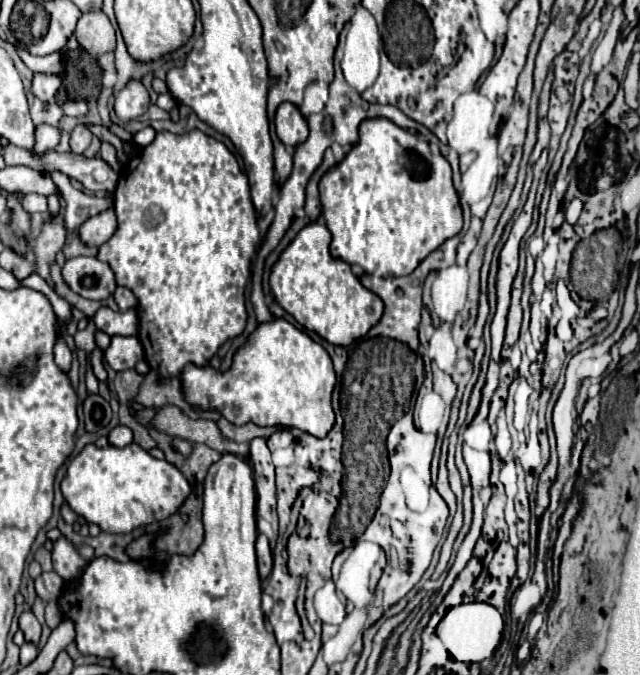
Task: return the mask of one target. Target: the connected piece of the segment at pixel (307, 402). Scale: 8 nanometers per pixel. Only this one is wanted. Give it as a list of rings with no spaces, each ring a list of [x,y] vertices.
[[[284,318],[258,324],[248,342],[236,352],[228,372],[220,374],[210,366],[198,368],[188,364],[180,378],[190,404],[216,408],[234,424],[254,422],[258,426],[298,428],[316,438],[324,438],[334,426],[330,400],[336,386],[336,374],[332,360],[318,342]]]

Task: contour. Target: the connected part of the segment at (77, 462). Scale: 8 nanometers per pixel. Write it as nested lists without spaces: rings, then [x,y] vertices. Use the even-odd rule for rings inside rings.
[[[134,442],[124,448],[96,448],[94,444],[88,444],[70,462],[60,488],[76,514],[110,534],[128,534],[134,528],[166,520],[176,514],[190,496],[190,484],[174,464],[152,458]]]

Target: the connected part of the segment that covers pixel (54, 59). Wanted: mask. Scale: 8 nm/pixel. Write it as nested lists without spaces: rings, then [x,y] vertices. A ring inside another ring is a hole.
[[[18,50],[20,58],[24,60],[24,64],[32,70],[32,72],[40,72],[40,74],[56,74],[60,76],[64,72],[64,62],[62,62],[62,52],[54,52],[48,56],[30,56],[28,52]]]

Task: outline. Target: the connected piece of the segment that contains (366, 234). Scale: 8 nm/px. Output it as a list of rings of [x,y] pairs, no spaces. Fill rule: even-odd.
[[[372,118],[372,120],[364,120],[360,124],[360,140],[352,146],[352,150],[346,154],[346,158],[336,164],[332,170],[328,170],[324,174],[324,178],[320,180],[320,200],[322,200],[322,216],[326,220],[326,226],[328,230],[332,232],[332,244],[330,244],[330,254],[334,258],[340,258],[348,264],[358,264],[364,272],[368,274],[380,274],[380,276],[408,276],[414,272],[414,268],[430,254],[434,252],[442,242],[446,242],[448,238],[456,236],[460,230],[462,230],[462,208],[460,208],[460,200],[458,200],[458,194],[452,186],[452,170],[450,170],[450,164],[448,160],[438,154],[438,152],[432,152],[428,142],[420,140],[416,134],[396,126],[392,120],[386,120],[386,118]]]

